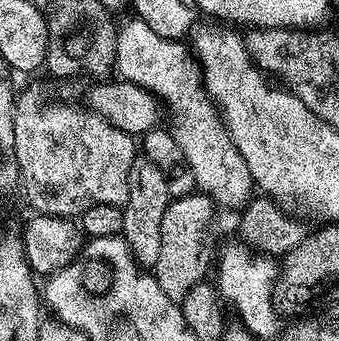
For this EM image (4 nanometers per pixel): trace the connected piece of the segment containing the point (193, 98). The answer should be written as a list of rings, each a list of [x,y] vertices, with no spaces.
[[[131,16],[123,26],[121,24],[118,27],[116,62],[114,64],[116,73],[120,79],[142,86],[167,107],[168,113],[170,110],[173,122],[173,124],[171,123],[173,137],[178,145],[182,147],[183,154],[186,155],[187,162],[190,163],[198,191],[211,197],[218,209],[244,209],[253,196],[253,183],[249,167],[247,167],[247,162],[245,162],[238,148],[235,147],[233,139],[230,138],[216,105],[205,92],[204,81],[200,74],[200,64],[198,64],[190,49],[183,45],[184,43],[180,41],[163,38],[141,19]]]

